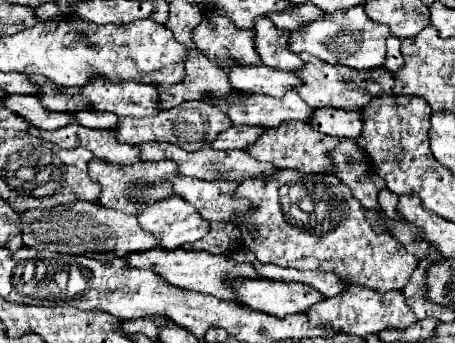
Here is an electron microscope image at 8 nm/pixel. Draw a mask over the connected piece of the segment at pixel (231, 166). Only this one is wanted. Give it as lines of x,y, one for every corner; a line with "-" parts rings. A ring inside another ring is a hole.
141,143
141,159
143,161
161,161
161,159
171,159
177,163
177,171
181,175
189,175
195,179
205,179
205,181
235,181
241,183
243,179
249,177
259,177
261,173
273,175
273,165
269,163
259,163
253,157
249,157
245,151
213,151
211,147
201,147
201,151
183,151
177,145
171,143

